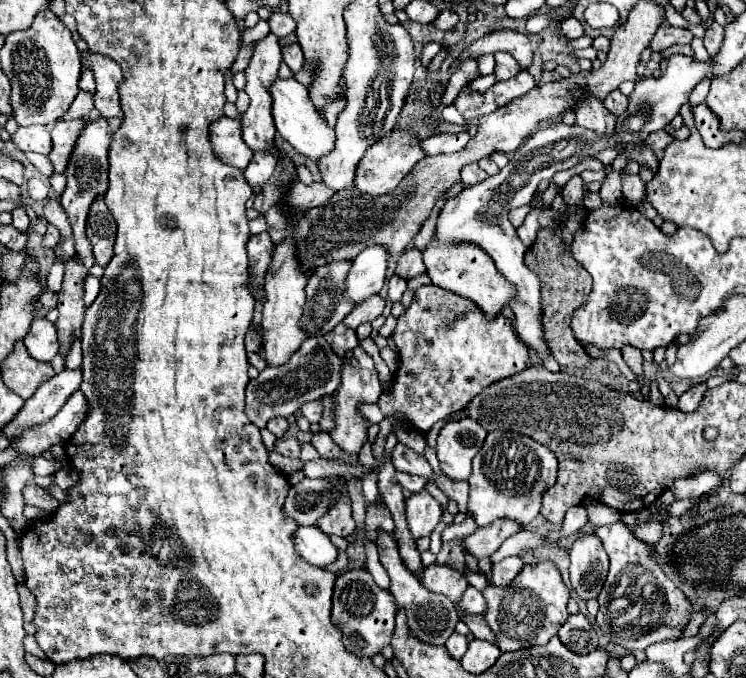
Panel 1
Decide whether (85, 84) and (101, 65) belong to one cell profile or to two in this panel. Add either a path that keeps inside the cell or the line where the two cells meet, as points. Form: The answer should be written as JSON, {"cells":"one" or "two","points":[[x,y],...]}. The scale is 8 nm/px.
{"cells":"two","points":[[83,63],[87,65],[87,68],[90,68],[93,71],[93,76],[95,76],[95,82],[97,83],[97,90],[95,94]]}

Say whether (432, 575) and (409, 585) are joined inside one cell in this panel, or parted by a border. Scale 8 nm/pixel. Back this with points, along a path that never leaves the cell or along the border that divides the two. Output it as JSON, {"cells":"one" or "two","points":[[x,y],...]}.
{"cells":"two","points":[[420,576],[420,581],[429,590],[444,594],[457,606]]}

